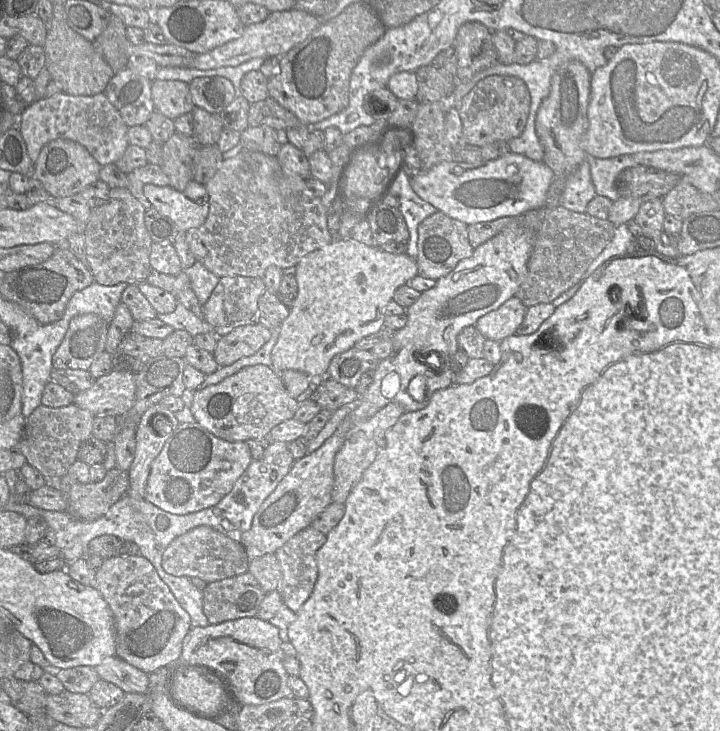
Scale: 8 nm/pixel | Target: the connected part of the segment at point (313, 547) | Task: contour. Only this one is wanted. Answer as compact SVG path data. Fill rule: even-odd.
M309 526L298 532L274 552L282 573L281 581L276 590L280 593L284 604L295 613L301 609L314 589L318 577L316 553L325 542L326 535Z

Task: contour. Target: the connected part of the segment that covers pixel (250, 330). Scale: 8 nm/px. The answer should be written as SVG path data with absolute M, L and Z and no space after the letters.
M255 323L234 328L230 333L217 337L213 352L219 368L228 366L237 360L254 355L270 339L272 330Z

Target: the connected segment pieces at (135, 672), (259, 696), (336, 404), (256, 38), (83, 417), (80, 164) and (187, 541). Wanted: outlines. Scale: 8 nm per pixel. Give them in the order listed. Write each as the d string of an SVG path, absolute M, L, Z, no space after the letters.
M115 656L105 658L95 667L100 679L118 686L125 693L147 693L149 674Z
M255 617L228 620L206 627L191 627L182 644L179 659L207 666L218 673L229 685L233 695L233 705L238 709L243 705L260 705L293 696L288 685L288 674L283 666L282 641L279 630L269 621Z
M324 376L323 381L316 388L311 396L321 409L336 411L344 405L354 405L358 402L359 394L354 388L349 388L343 384Z
M296 9L270 13L265 21L246 27L244 34L238 39L227 42L210 52L196 55L188 67L210 70L220 67L236 67L258 57L281 57L304 42L320 27L322 22L320 17Z
M73 403L59 408L41 404L26 418L17 449L25 456L27 463L40 471L49 481L57 481L67 475L69 468L77 460L80 445L92 436L94 418L90 411Z
M69 139L53 140L45 145L34 163L34 177L38 179L52 199L69 197L81 193L96 183L101 165L81 144Z
M206 525L197 526L176 537L162 555L162 567L168 574L198 577L207 583L243 574L248 571L249 563L240 542Z

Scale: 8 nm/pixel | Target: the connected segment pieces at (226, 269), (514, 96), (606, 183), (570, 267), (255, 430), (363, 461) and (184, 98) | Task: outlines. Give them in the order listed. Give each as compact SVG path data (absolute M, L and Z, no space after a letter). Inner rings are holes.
M243 149L238 155L233 158L224 160L214 174L214 176L205 184L209 194L209 212L206 221L203 225L195 229L189 229L185 232L185 239L195 259L204 265L210 272L218 277L228 276L246 276L246 277L262 277L266 269L271 266L277 266L285 269L295 266L307 254L325 247L332 241L332 235L327 226L327 210L321 199L316 196L307 186L307 179L303 179L299 175L293 173L287 168L283 168L277 156L267 155L258 151L247 151Z
M491 75L480 80L462 99L460 118L467 144L482 147L495 141L509 141L523 132L530 111L531 95L526 83L516 77Z
M631 155L603 159L588 158L588 161L597 195L607 197L612 202L620 198L615 186L617 176L623 170L638 165Z
M559 205L554 208L529 210L519 216L504 216L468 225L471 246L477 248L516 219L530 228L533 234L533 249L527 264L527 276L514 295L527 308L540 303L551 303L578 283L590 264L610 243L616 228L608 219L573 212Z
M263 364L243 368L218 384L188 392L184 400L199 425L228 442L268 438L276 425L294 418L299 407L288 394L279 372Z
M389 403L372 417L355 424L349 430L334 460L332 502L345 504L351 490L360 481L365 470L373 463L378 451L385 444L387 430L397 422L403 413L404 410L400 405Z
M154 80L151 96L155 111L175 120L192 112L195 107L190 93L190 85L180 80Z

